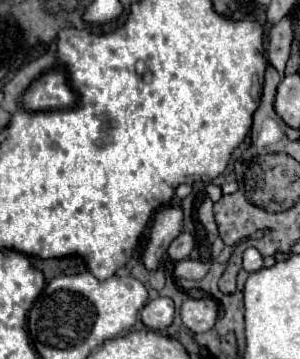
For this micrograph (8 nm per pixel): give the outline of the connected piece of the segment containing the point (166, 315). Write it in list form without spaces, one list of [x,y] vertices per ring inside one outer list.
[[[157,297],[143,307],[141,321],[145,323],[147,329],[163,331],[173,323],[173,315],[175,315],[173,301],[169,297]]]

